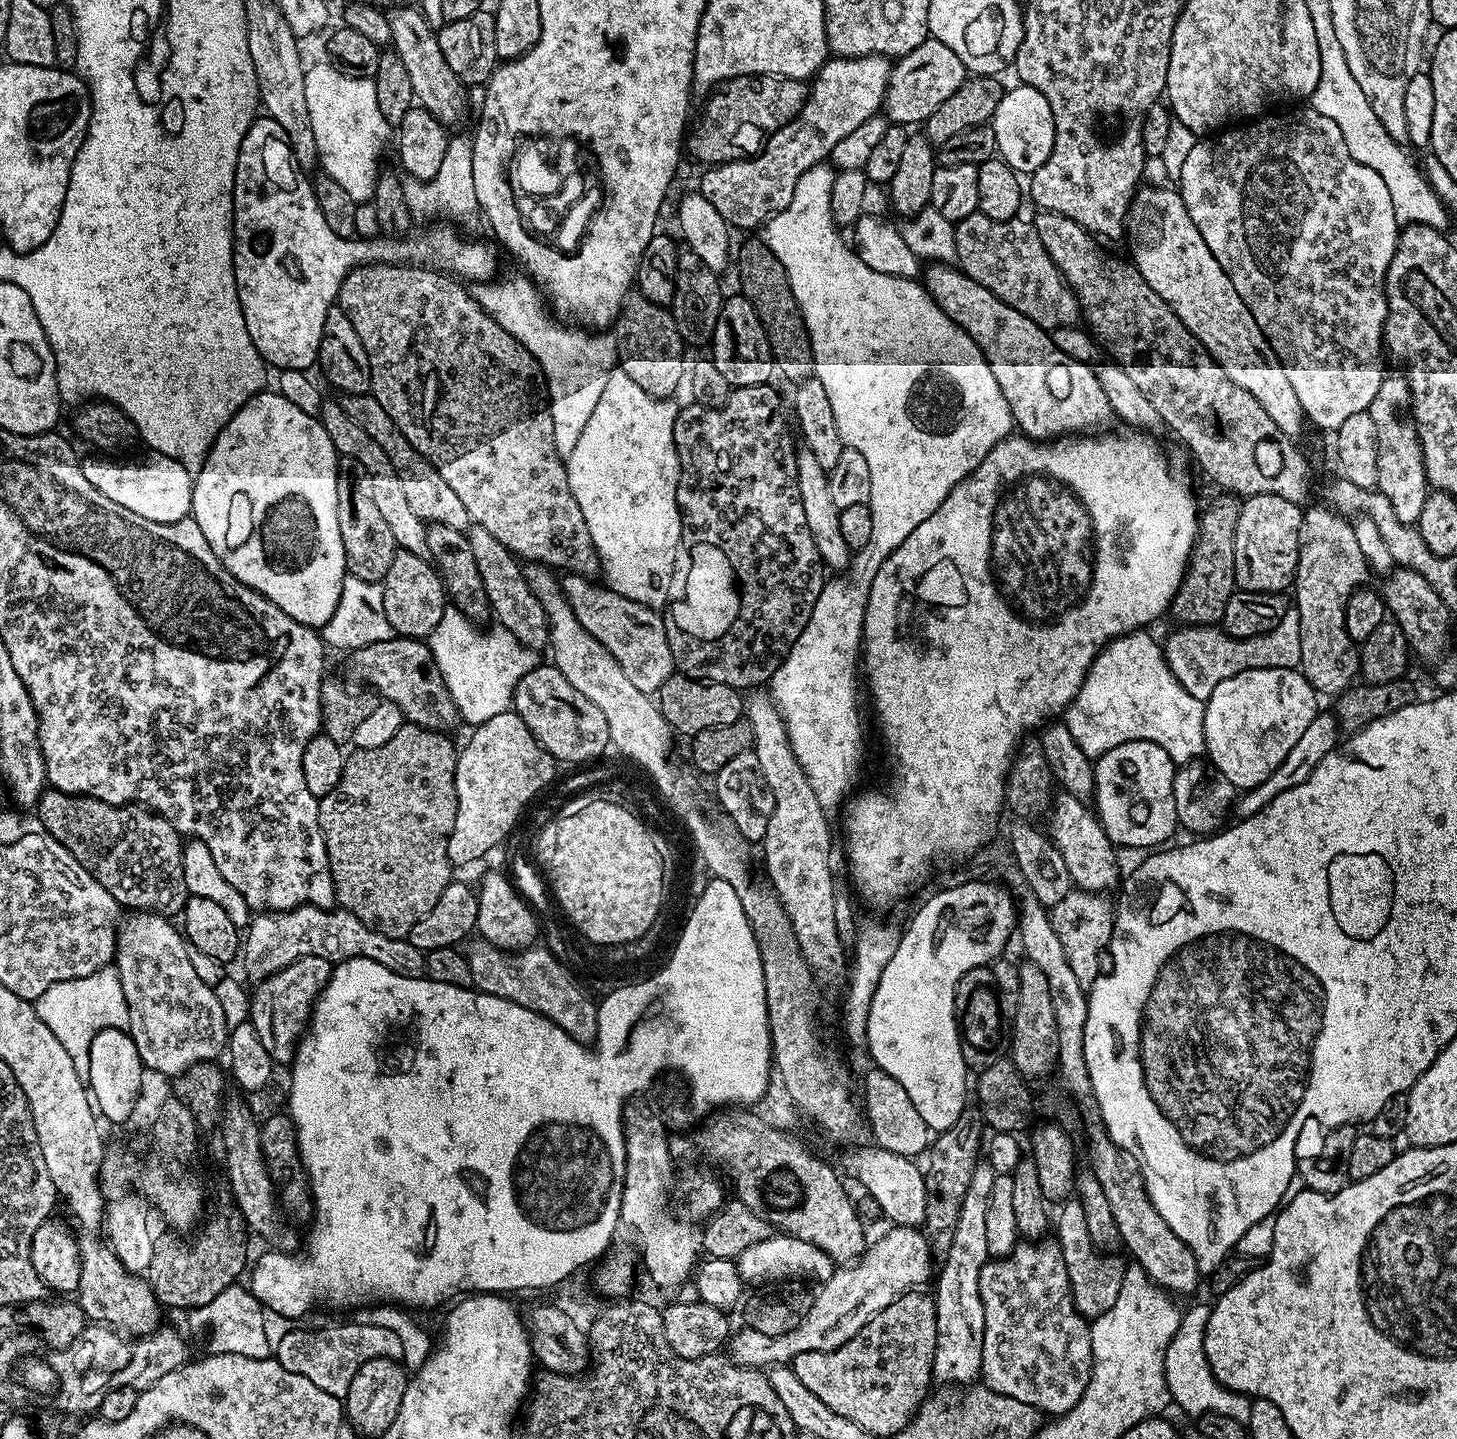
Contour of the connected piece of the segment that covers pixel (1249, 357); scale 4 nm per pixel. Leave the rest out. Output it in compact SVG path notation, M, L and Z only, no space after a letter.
M1137 187L1132 198L1132 204L1128 207L1128 218L1126 221L1126 241L1128 248L1132 251L1131 263L1136 265L1138 274L1146 278L1146 286L1162 298L1182 318L1186 330L1198 338L1200 345L1216 359L1216 364L1226 370L1226 378L1234 382L1234 386L1242 386L1249 394L1254 394L1258 402L1262 402L1262 410L1274 418L1278 430L1286 435L1296 438L1306 427L1306 417L1302 406L1298 402L1298 394L1294 394L1294 386L1290 386L1290 378L1286 378L1286 370L1282 362L1274 354L1270 342L1262 334L1258 322L1254 322L1254 314L1246 310L1246 302L1238 298L1238 290L1234 290L1234 282L1218 266L1218 258L1210 254L1210 246L1206 246L1206 238L1198 234L1198 226L1194 226L1194 218L1186 210L1186 202L1180 196L1175 187L1172 188L1144 188Z

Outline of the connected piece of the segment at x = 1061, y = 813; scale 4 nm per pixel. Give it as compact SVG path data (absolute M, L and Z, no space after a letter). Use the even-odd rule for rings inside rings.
M1060 790L1055 793L1054 799L1051 801L1050 804L1050 812L1052 808L1052 832L1050 831L1050 839L1053 844L1056 845L1056 849L1060 851L1062 854L1063 861L1066 862L1066 870L1070 870L1070 878L1072 879L1073 885L1079 891L1082 892L1099 892L1101 894L1107 893L1109 890L1107 888L1115 889L1117 885L1121 883L1122 880L1122 871L1120 872L1120 868L1118 865L1116 865L1116 852L1117 849L1112 845L1110 842L1110 838L1107 836L1107 834L1104 833L1104 826L1103 823L1098 819L1095 811L1092 811L1086 804L1085 801L1079 800L1078 798L1074 798L1069 794L1069 792Z

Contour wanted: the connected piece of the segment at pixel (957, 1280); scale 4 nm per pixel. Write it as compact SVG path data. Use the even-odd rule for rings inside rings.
M977 1163L970 1178L970 1186L966 1186L966 1198L962 1198L962 1210L958 1214L958 1226L954 1230L954 1242L950 1246L948 1257L939 1265L938 1275L934 1280L936 1349L932 1371L937 1381L949 1380L952 1384L968 1386L981 1379L986 1318L982 1310L980 1271L990 1259L986 1246L986 1210L990 1202L990 1190L994 1190L997 1175L991 1164Z

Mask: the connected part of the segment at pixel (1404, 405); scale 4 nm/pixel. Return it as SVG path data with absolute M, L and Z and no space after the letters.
M1385 375L1367 412L1374 422L1374 431L1378 434L1378 482L1375 491L1386 494L1387 501L1394 508L1394 514L1398 514L1402 523L1415 525L1418 514L1422 514L1422 505L1426 502L1430 485L1426 478L1416 417L1412 415L1412 391L1407 375Z

